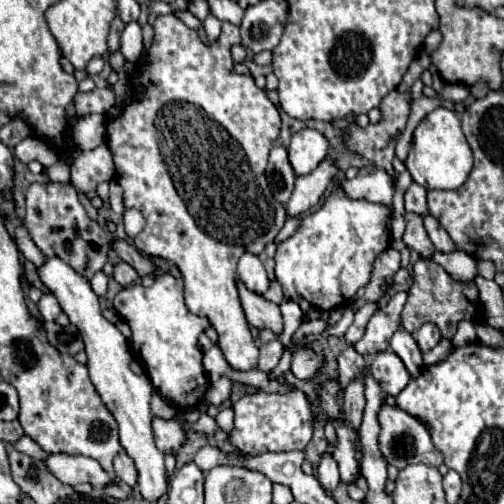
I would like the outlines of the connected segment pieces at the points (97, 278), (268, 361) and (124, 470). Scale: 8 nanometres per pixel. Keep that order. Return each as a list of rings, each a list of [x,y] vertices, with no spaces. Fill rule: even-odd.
[[[97,272],[89,282],[91,282],[91,288],[97,296],[103,296],[107,292],[107,276],[103,272]]]
[[[275,338],[275,340],[269,340],[267,344],[261,346],[259,350],[259,362],[257,362],[257,368],[261,372],[271,372],[279,360],[281,360],[281,354],[283,354],[283,344]]]
[[[121,452],[121,454],[113,460],[113,466],[115,466],[115,476],[117,476],[121,482],[125,482],[125,484],[131,486],[131,488],[137,486],[139,474],[137,474],[135,462],[133,462],[125,452]]]

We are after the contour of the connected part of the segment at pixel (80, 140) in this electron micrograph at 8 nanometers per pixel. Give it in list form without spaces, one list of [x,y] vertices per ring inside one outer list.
[[[89,114],[77,120],[73,126],[73,140],[81,150],[93,150],[105,142],[105,116],[103,114]]]

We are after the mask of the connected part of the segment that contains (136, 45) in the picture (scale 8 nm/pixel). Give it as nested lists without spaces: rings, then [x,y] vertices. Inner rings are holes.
[[[129,22],[121,32],[121,54],[127,62],[137,62],[143,52],[143,36],[141,26],[137,22]]]

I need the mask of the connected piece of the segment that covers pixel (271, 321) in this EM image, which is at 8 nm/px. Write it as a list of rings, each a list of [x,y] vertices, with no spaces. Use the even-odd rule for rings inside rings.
[[[237,282],[239,286],[239,298],[247,316],[247,322],[251,326],[255,326],[257,330],[265,330],[269,328],[271,332],[275,332],[277,336],[283,332],[283,316],[279,312],[279,306],[265,300],[259,294],[249,294],[249,290],[245,290],[245,286],[241,286],[241,282]]]

